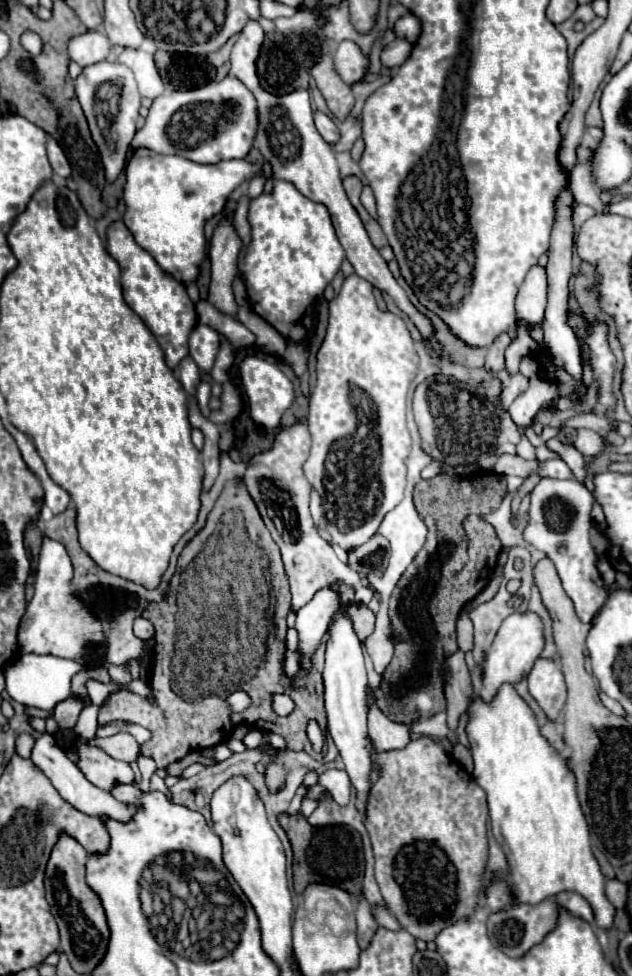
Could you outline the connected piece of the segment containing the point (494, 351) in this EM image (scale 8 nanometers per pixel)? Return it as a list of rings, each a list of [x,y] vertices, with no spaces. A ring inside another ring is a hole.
[[[501,334],[487,350],[487,360],[485,360],[485,368],[489,374],[497,374],[499,370],[505,368],[505,348],[511,344],[511,338],[507,334]]]

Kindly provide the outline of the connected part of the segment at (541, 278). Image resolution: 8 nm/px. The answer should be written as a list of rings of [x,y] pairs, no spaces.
[[[535,264],[517,294],[517,318],[525,322],[541,322],[547,306],[547,274],[545,268]]]

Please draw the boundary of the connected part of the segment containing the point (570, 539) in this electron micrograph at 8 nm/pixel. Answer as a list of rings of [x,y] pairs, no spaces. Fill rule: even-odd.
[[[543,478],[531,492],[529,522],[523,530],[525,542],[545,552],[555,564],[563,588],[573,600],[575,610],[583,622],[591,622],[591,618],[607,600],[607,590],[597,570],[597,556],[589,540],[589,530],[593,528],[591,508],[593,496],[581,482]]]

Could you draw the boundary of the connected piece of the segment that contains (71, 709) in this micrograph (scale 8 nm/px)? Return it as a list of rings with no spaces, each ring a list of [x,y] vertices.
[[[71,696],[67,698],[67,702],[59,702],[59,706],[55,706],[55,720],[59,726],[75,726],[81,710],[83,704],[79,702],[79,698]]]

